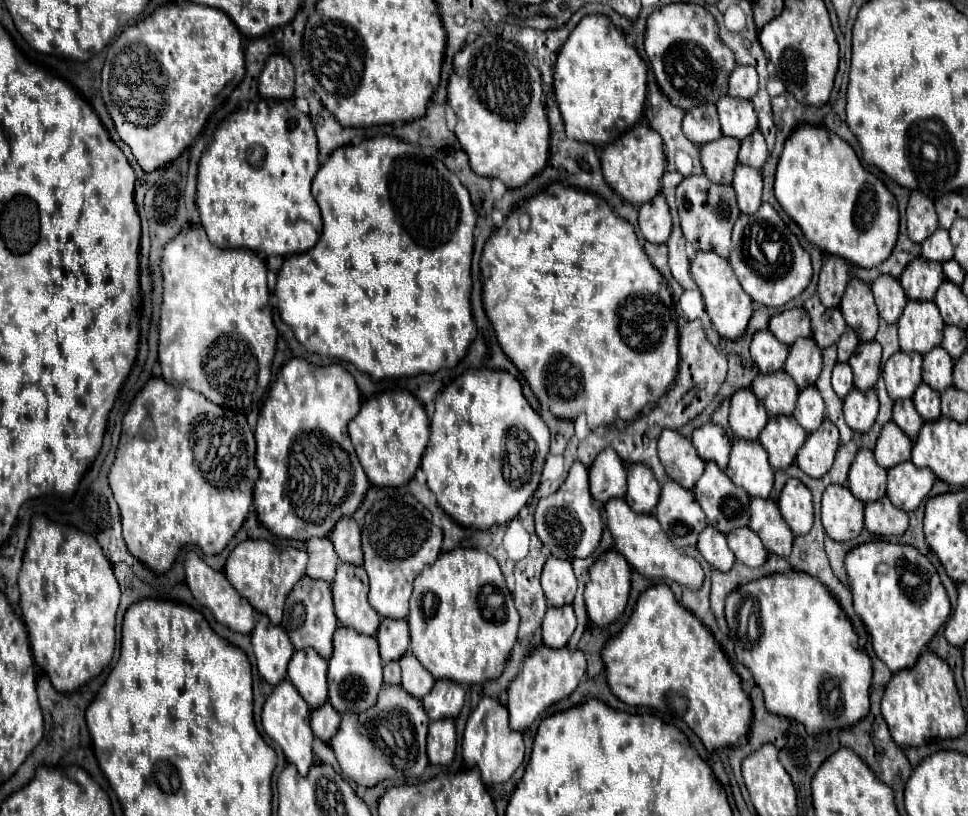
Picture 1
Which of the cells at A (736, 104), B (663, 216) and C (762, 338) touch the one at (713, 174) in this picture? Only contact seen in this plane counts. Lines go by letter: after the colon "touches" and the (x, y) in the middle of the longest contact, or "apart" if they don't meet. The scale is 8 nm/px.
A: touches (731, 136)
B: apart
C: apart

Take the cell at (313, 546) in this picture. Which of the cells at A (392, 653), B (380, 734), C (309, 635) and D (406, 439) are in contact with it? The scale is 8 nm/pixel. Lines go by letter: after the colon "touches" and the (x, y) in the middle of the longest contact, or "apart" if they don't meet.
A: apart
B: apart
C: touches (316, 578)
D: apart

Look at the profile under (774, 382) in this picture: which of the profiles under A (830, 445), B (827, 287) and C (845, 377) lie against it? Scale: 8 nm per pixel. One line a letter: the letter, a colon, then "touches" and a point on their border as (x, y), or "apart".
A: apart
B: apart
C: apart

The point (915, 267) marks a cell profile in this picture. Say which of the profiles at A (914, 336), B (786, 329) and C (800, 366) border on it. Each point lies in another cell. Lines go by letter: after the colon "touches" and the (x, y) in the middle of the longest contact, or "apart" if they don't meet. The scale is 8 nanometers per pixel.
A: touches (920, 299)
B: apart
C: apart

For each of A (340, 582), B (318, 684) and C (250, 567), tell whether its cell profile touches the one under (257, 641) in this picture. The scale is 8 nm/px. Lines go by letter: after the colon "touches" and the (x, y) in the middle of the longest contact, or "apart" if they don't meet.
A: apart
B: touches (287, 663)
C: touches (268, 618)

